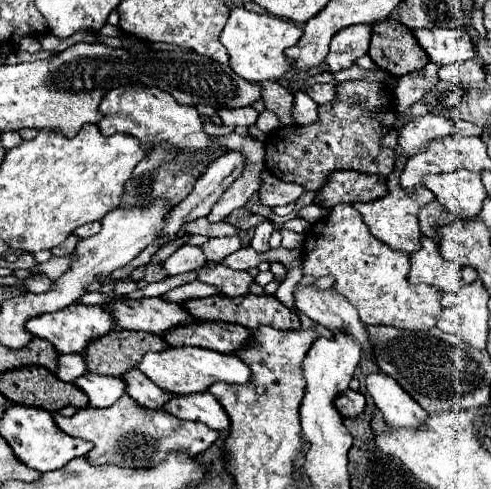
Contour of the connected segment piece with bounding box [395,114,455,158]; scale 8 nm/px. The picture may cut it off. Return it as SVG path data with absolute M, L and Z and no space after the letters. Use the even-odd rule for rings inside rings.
M425 114L421 118L415 118L409 122L403 130L399 130L399 142L397 142L397 156L403 154L405 158L417 154L419 150L425 148L427 142L449 136L455 132L455 122L445 116L437 114Z

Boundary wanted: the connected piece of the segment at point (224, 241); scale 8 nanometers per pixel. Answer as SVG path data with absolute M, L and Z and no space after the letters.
M237 236L211 238L207 244L201 246L207 260L211 260L211 262L223 262L223 258L237 252L241 247L241 240Z

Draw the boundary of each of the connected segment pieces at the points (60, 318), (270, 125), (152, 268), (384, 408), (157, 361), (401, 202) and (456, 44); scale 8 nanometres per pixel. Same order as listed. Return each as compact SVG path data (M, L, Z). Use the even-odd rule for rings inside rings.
M71 304L69 308L63 308L61 312L51 312L51 314L41 314L37 318L31 318L27 324L27 330L35 338L43 338L53 344L53 348L59 354L69 354L69 352L83 352L89 344L89 340L99 338L107 334L113 328L113 316L103 310L101 306L85 306L85 304Z
M263 110L261 114L259 114L259 120L257 120L257 128L259 130L263 130L263 132L271 132L271 130L275 130L275 128L279 128L279 118L271 112L271 110Z
M157 262L157 264L147 264L147 268L145 268L145 276L143 276L143 280L145 282L159 282L159 280L163 280L163 278L167 278L169 274L163 270L163 264L161 262Z
M383 372L367 374L367 392L375 400L375 406L383 412L385 422L393 426L417 428L427 418L427 412L391 378Z
M167 348L163 352L147 352L137 368L153 380L159 388L169 394L191 394L191 392L205 392L215 382L229 382L229 384L245 384L249 382L251 370L237 358L225 356L221 352L213 352L207 348Z
M403 157L398 158L395 161L395 168L389 176L387 176L387 194L379 200L373 200L373 202L367 202L367 204L353 204L355 210L363 216L363 222L369 226L371 234L375 238L379 238L381 242L389 244L391 248L395 250L401 250L401 252L415 252L421 248L421 230L419 230L419 220L417 220L417 214L419 214L419 208L433 202L435 196L427 190L427 188L415 188L415 192L405 192L399 182L397 182L397 176L401 174L403 167L405 166L406 159Z
M419 28L413 30L419 46L425 50L431 62L445 66L475 56L469 34L461 30L441 30L441 28Z

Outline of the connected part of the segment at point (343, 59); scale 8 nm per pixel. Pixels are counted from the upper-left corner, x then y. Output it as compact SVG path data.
M355 24L353 28L341 30L333 44L329 46L329 56L325 58L325 64L331 72L339 72L343 68L349 68L359 56L367 54L371 40L371 26L369 24Z

